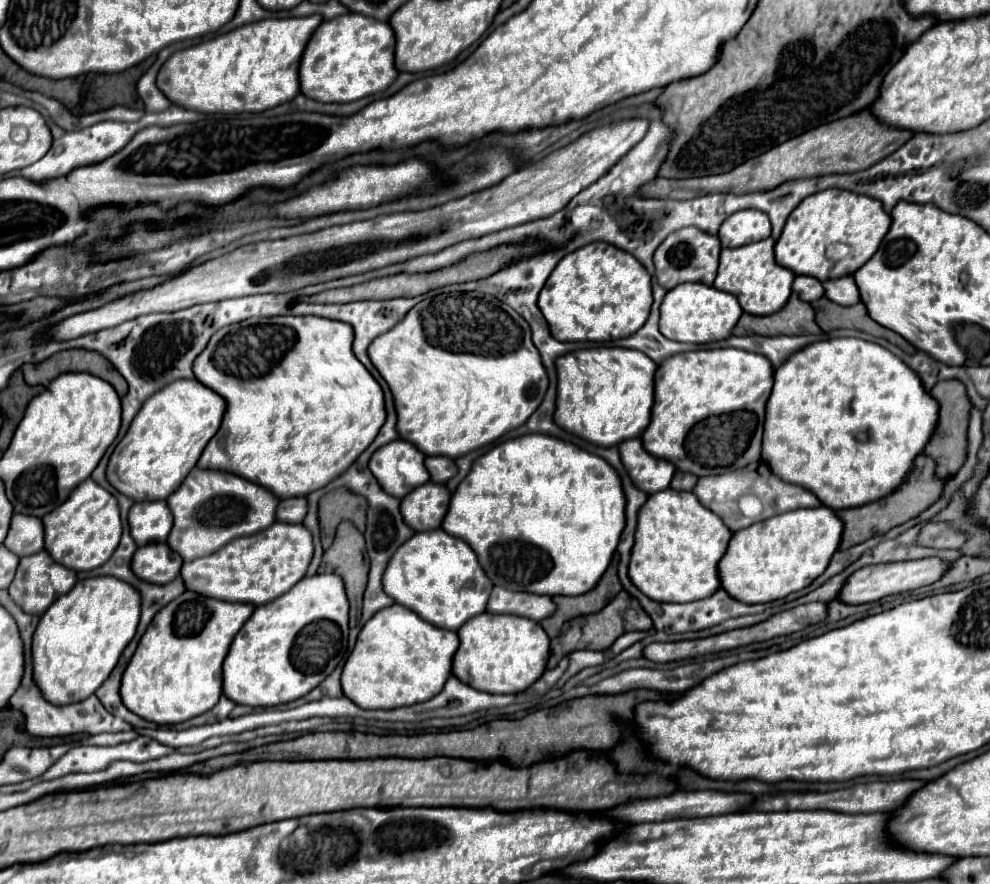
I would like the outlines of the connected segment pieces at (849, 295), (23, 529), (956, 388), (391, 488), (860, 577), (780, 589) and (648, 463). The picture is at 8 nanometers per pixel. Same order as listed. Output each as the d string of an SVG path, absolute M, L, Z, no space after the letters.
M844 276L844 278L824 282L824 286L826 286L826 296L840 306L852 306L852 304L860 302L858 286L856 286L852 276Z
M14 514L10 522L4 546L16 556L30 556L44 548L44 528L40 518L30 518L26 514Z
M946 380L946 382L938 382L932 390L930 396L938 402L940 410L938 410L938 424L936 430L932 434L932 438L928 440L924 454L934 458L936 462L936 478L948 478L954 476L958 472L958 468L964 464L966 460L966 428L968 428L968 414L972 410L970 400L966 396L966 388L962 386L962 382L958 380Z
M394 440L372 454L368 468L382 490L394 498L404 498L410 490L426 484L430 478L426 466L422 466L424 458L426 456L416 446L410 446L410 442Z
M924 558L924 560L914 560L914 562L894 562L894 564L882 564L882 566L866 566L862 570L856 570L842 586L838 600L844 604L866 604L866 602L876 602L884 596L892 594L902 594L908 590L916 590L922 586L928 586L942 578L950 564L938 560L938 558Z
M826 506L802 508L772 516L732 534L724 558L718 562L720 586L740 602L772 602L798 592L818 578L832 554L838 550L842 536L840 518Z
M640 438L624 440L622 444L618 444L618 450L620 450L624 468L628 470L628 476L632 478L638 490L646 494L654 494L670 486L670 478L674 476L676 468L670 462L648 454L642 448Z

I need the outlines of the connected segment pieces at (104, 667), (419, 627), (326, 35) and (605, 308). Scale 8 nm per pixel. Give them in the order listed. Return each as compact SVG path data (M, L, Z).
M86 578L76 582L76 586L60 596L40 618L36 632L32 636L32 670L34 682L42 690L46 702L54 706L66 706L70 702L80 702L96 692L96 688L108 678L116 666L122 650L128 646L138 626L138 592L118 578Z
M392 604L390 608L384 608L376 612L360 630L354 650L348 654L344 668L342 668L342 692L352 700L358 702L358 706L366 710L390 710L400 706L412 706L418 702L426 702L440 694L446 678L452 670L452 656L458 650L458 634L452 630L436 628L428 622L424 622L418 614L412 610Z
M348 12L322 22L306 44L300 60L300 92L318 102L354 102L376 94L396 78L394 68L396 38L388 22L378 22L362 14Z
M592 242L566 254L558 262L558 266L554 268L554 272L550 274L540 292L538 306L550 326L550 334L560 342L584 342L584 340L606 342L612 338L630 336L644 326L650 314L652 306L650 274L632 254L626 254L624 250L618 250L608 242Z

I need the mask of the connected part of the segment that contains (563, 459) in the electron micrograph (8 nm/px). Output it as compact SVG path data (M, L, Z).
M526 434L496 444L474 462L470 474L452 494L442 530L462 538L476 552L480 566L494 586L512 592L578 596L592 590L608 568L626 524L624 506L622 482L604 458L560 438Z

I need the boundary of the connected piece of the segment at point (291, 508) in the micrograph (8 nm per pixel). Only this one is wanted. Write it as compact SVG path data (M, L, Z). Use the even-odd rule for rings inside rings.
M286 498L286 500L280 500L276 508L278 522L300 524L304 516L306 516L306 498Z

